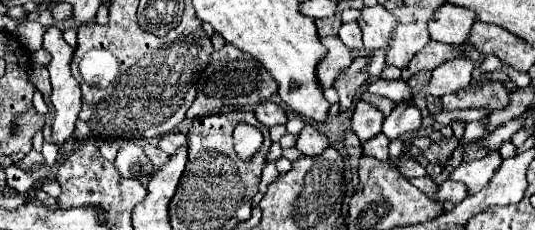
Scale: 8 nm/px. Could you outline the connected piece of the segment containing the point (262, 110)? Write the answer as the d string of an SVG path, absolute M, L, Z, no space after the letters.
M263 102L263 104L259 104L259 106L255 108L255 116L257 116L257 120L259 120L261 124L265 124L267 128L271 128L271 126L275 126L275 124L285 124L285 122L287 122L285 110L283 110L279 104L275 104L275 102Z

